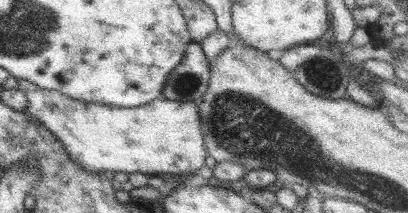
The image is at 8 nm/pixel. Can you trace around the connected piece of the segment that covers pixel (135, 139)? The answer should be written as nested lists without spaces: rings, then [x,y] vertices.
[[[18,79],[17,83],[16,89],[22,91],[26,97],[27,107],[24,109],[26,117],[38,121],[38,125],[42,125],[54,139],[58,140],[65,154],[79,165],[79,168],[91,172],[143,173],[148,177],[150,175],[186,176],[204,166],[207,153],[198,119],[198,103],[194,101],[166,101],[159,97],[142,106],[123,108],[76,101],[62,93],[40,89],[22,79]]]

